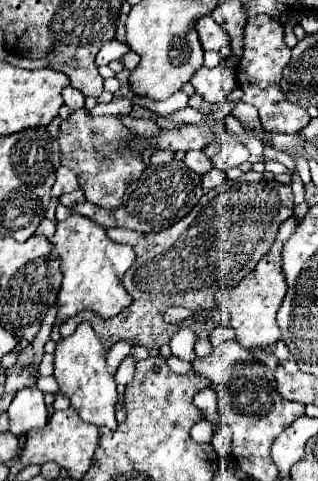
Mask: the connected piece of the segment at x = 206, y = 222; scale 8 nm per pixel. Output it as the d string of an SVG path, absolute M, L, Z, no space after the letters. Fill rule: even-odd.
M225 179L217 189L205 193L199 203L173 227L159 233L135 233L129 229L107 229L107 237L115 243L131 245L137 253L135 263L123 277L125 291L133 297L131 307L121 311L113 319L101 319L93 313L85 317L93 331L99 335L103 347L109 351L117 341L129 341L131 345L143 345L147 349L161 347L171 341L171 337L187 325L199 335L195 343L195 353L205 357L211 353L209 333L213 329L211 321L203 319L201 313L217 311L215 293L225 287L235 287L247 273L255 269L259 259L271 249L279 225L293 215L293 193L289 185L277 181L231 181ZM173 305L183 305L197 315L179 325L163 323L165 309Z

